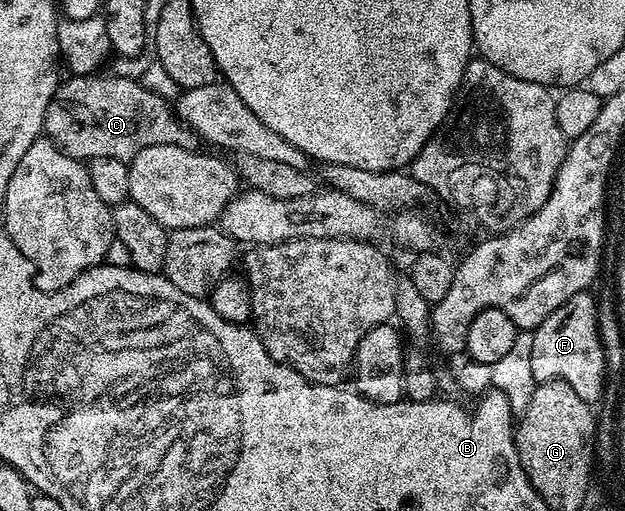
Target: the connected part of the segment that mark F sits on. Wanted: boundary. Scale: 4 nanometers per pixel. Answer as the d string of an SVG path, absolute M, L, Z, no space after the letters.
M591 292L576 293L558 311L546 315L546 319L534 330L534 355L530 363L534 367L534 379L541 381L565 381L584 401L596 403L604 393L604 345L600 342L600 313Z

